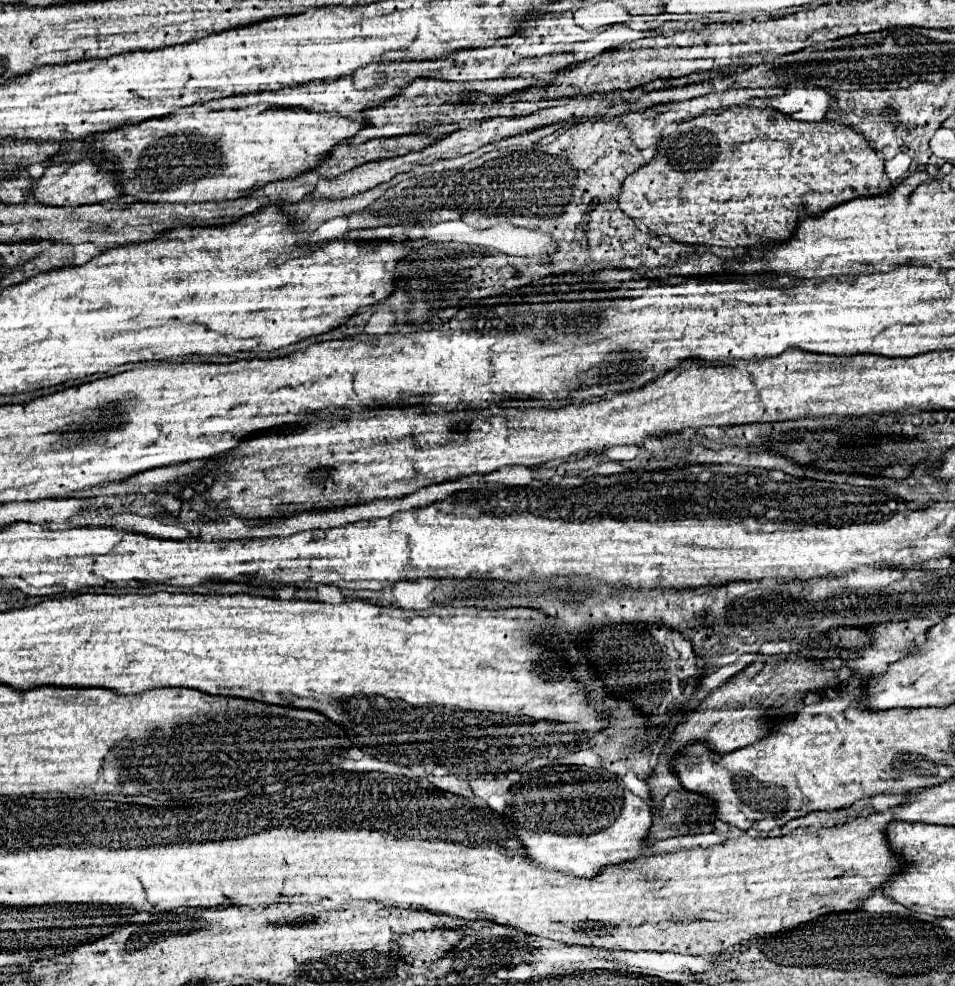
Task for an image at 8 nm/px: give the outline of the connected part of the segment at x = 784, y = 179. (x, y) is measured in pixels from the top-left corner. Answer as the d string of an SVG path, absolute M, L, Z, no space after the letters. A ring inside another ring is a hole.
M736 106L736 108L724 108L718 114L702 114L696 116L692 120L684 120L678 124L678 130L670 136L662 136L658 140L658 150L656 156L642 168L638 168L634 174L626 176L624 184L622 184L622 194L620 194L620 210L630 216L630 218L638 218L642 220L650 232L654 232L656 236L668 236L674 242L682 242L682 244L696 244L696 246L724 246L724 248L738 248L738 246L762 246L768 242L780 242L780 240L788 240L802 216L808 214L820 214L840 202L852 200L852 198L860 198L860 196L878 196L878 194L886 194L892 188L892 182L888 180L886 172L884 172L884 158L880 158L864 140L862 134L854 132L852 128L844 126L844 124L836 124L830 120L822 120L822 122L800 122L794 120L774 108L748 108L748 106Z

